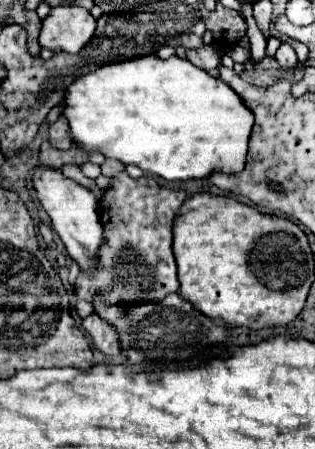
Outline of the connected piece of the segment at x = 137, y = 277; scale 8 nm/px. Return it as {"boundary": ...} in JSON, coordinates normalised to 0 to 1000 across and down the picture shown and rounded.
{"boundary":[[[400,383],[356,392],[349,419],[317,441],[311,472],[330,499],[330,543],[317,548],[311,592],[292,606],[254,606],[241,619],[241,655],[254,668],[292,673],[305,655],[330,655],[343,682],[419,682],[565,650],[559,584],[546,566],[546,490],[590,445],[584,423],[533,423],[483,396],[413,396]]]}

